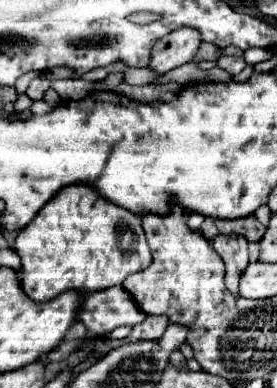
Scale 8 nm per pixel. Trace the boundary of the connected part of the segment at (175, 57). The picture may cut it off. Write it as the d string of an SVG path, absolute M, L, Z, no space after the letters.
M178 28L164 36L154 48L150 58L150 68L158 74L166 74L186 62L192 62L202 44L202 34L194 28Z

